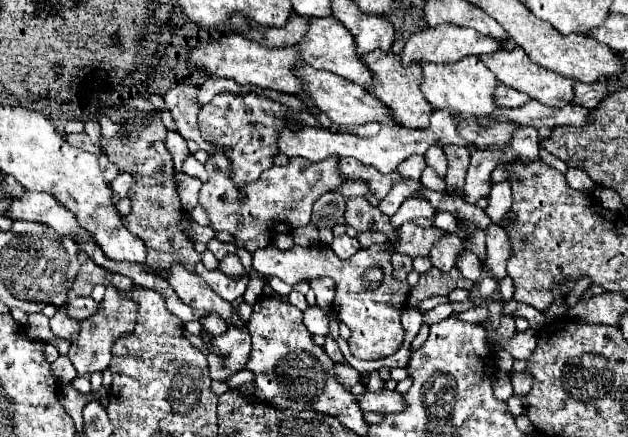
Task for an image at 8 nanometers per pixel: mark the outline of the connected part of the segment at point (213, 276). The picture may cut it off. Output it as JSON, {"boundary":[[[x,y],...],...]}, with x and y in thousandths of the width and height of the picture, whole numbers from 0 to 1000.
{"boundary":[[[323,604],[311,609],[311,622],[361,691],[371,691],[374,682],[387,677],[390,654],[393,654],[393,622],[387,622],[387,632],[381,641],[368,641],[358,627],[352,627],[352,618],[330,618]]]}

